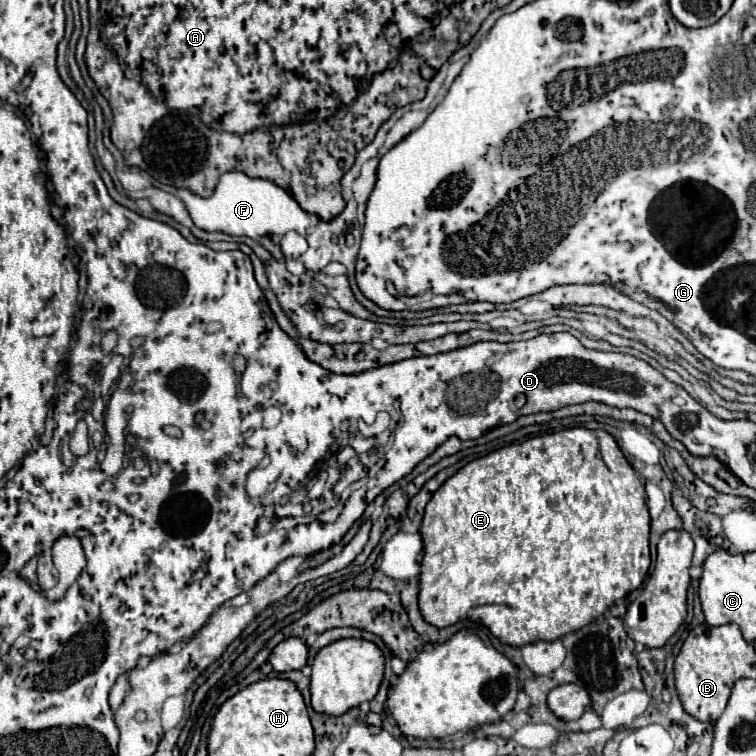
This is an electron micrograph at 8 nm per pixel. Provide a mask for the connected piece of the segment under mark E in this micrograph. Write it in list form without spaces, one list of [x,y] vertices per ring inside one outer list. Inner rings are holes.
[[[567,428],[561,432],[537,436],[525,440],[523,444],[507,446],[487,456],[475,458],[473,462],[465,464],[457,474],[447,478],[443,486],[433,494],[429,504],[425,506],[425,516],[421,524],[421,538],[423,538],[423,560],[421,560],[421,574],[419,574],[419,610],[435,628],[447,628],[457,620],[469,618],[481,622],[491,630],[493,636],[501,640],[501,644],[509,646],[525,646],[539,640],[559,640],[571,632],[593,622],[601,616],[615,600],[625,598],[629,592],[637,590],[649,570],[649,510],[645,504],[645,488],[643,478],[631,468],[631,464],[621,454],[615,438],[605,430],[589,430],[589,428]]]

